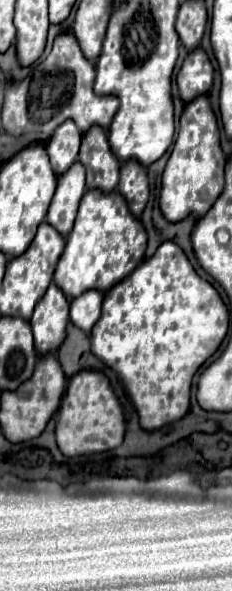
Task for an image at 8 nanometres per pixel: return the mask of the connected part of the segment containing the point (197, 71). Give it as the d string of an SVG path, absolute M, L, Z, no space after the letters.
M201 48L189 52L189 56L185 58L185 62L177 74L179 98L183 102L191 102L197 96L207 94L211 84L213 84L213 66L211 66L207 54Z

